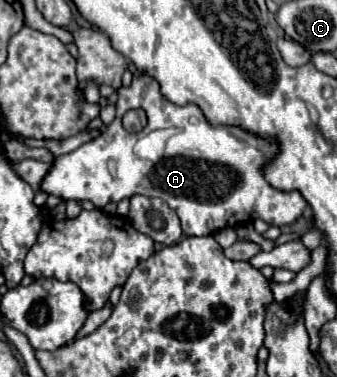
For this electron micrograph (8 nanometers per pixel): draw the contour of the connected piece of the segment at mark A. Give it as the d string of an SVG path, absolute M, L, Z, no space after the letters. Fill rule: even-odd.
M139 75L133 79L129 87L121 87L117 91L119 101L117 101L117 117L115 121L103 131L97 139L81 145L79 149L55 157L49 175L39 185L39 191L47 195L55 195L61 199L75 199L75 201L91 201L95 207L103 209L107 203L119 203L121 199L129 199L131 195L147 195L147 197L159 197L163 199L181 219L181 229L185 235L213 235L215 231L223 227L237 227L243 223L251 223L255 219L263 219L269 225L291 225L295 223L303 211L307 209L307 201L299 191L279 191L271 187L265 177L263 177L263 167L277 155L277 143L275 139L269 137L259 137L255 133L249 133L241 127L213 127L205 119L203 111L197 105L185 105L179 107L171 101L167 101L161 95L159 83L149 77L149 75ZM129 109L143 109L147 113L147 125L138 133L125 131L121 125L123 113ZM165 127L177 127L179 137L173 137L165 149L165 157L157 163L137 159L134 155L134 146L138 139L155 131L155 129L165 129Z

